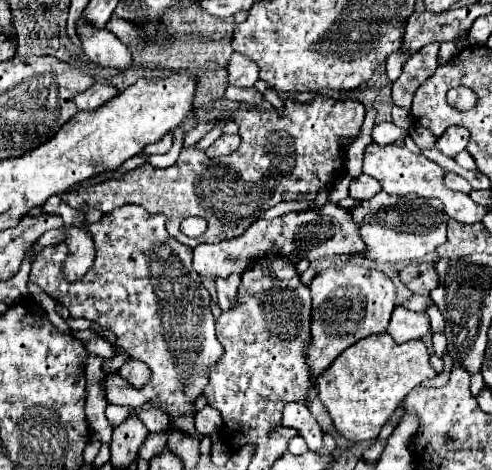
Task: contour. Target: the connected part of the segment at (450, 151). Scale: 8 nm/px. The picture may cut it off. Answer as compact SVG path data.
M450 128L436 140L436 150L440 150L444 156L456 158L456 154L460 154L466 148L468 138L470 134L466 128Z

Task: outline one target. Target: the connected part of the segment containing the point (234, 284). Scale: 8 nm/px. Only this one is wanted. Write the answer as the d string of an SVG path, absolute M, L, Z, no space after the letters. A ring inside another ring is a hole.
M230 274L230 278L216 278L216 292L218 292L218 306L222 310L230 310L236 306L236 294L240 286L240 276Z

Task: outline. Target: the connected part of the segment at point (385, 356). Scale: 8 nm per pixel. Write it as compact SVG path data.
M388 334L368 336L342 352L330 368L318 376L318 398L326 406L336 430L346 440L376 440L406 394L422 380L436 376L428 358L422 340L396 344Z

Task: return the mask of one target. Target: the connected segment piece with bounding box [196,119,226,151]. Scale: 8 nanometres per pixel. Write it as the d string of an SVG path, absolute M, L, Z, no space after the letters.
M220 120L216 123L211 131L209 131L196 145L200 150L207 150L221 135L224 126L226 125L225 120Z

